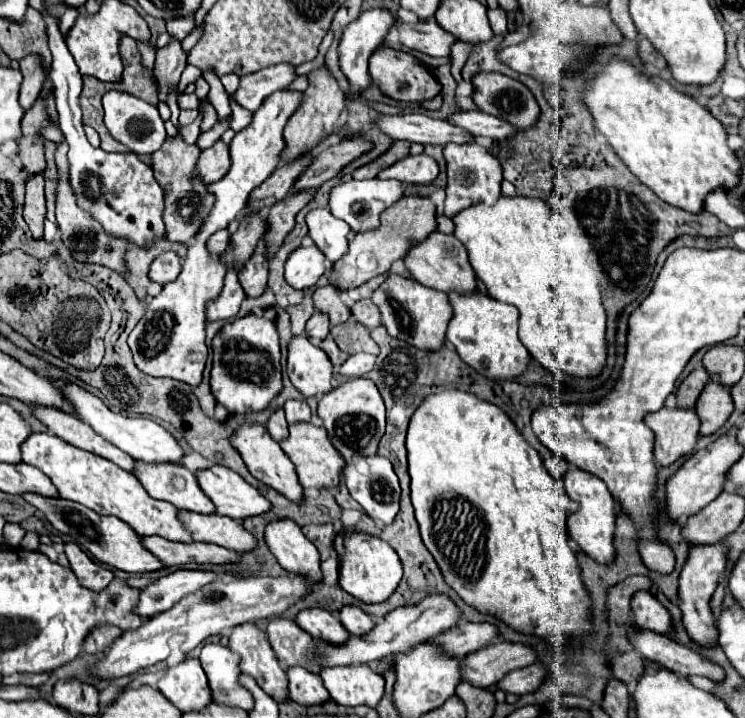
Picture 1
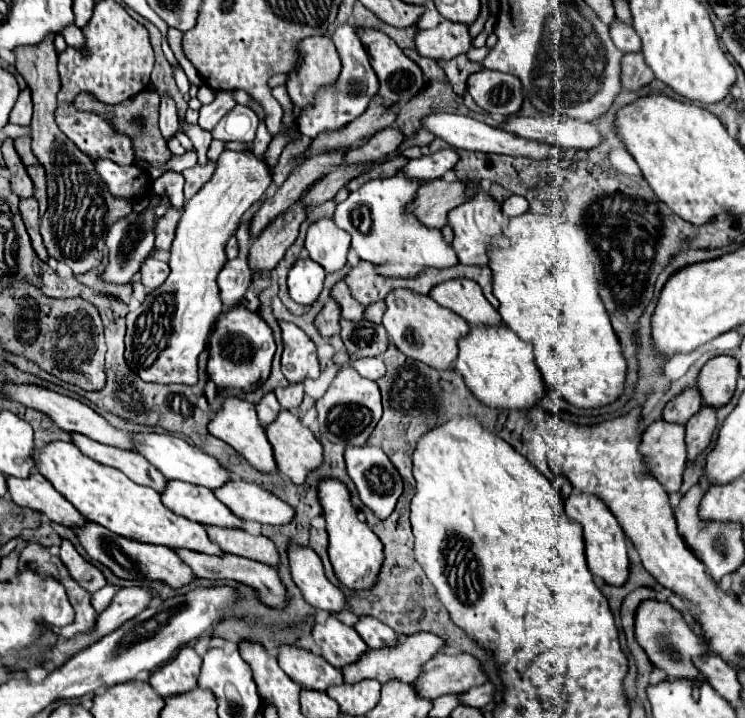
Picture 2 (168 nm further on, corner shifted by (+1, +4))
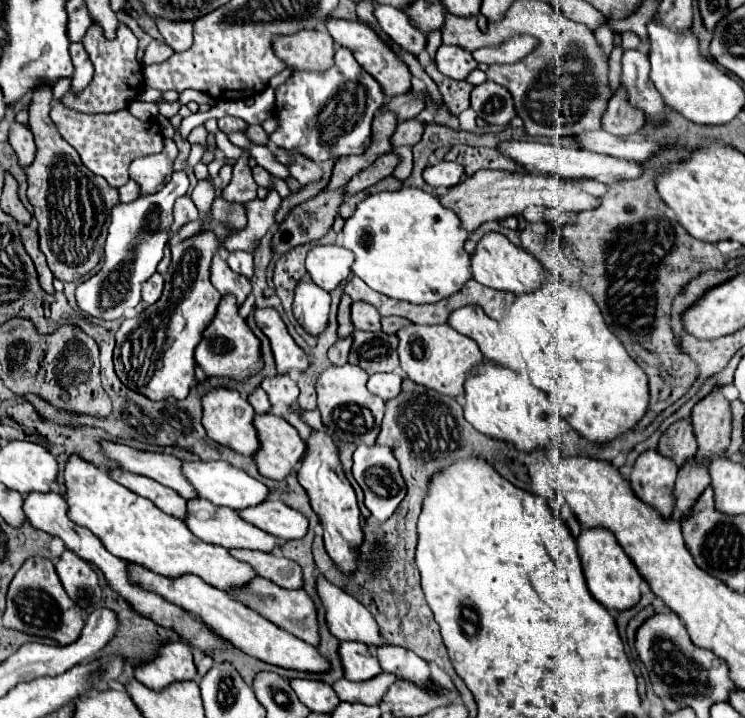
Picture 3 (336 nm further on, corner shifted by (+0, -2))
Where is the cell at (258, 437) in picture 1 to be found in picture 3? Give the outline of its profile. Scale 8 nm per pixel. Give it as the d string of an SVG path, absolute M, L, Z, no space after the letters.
M218 388L218 390L208 392L202 398L202 406L204 406L202 424L206 428L206 434L214 442L232 448L234 452L238 452L238 454L242 454L246 458L254 458L256 456L256 452L260 450L260 440L258 440L256 428L252 424L252 420L254 420L254 408L250 406L250 402L246 398L242 398L236 390Z

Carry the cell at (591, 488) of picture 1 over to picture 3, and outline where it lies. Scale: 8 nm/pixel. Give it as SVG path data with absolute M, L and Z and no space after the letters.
M582 528L580 536L576 538L578 552L582 558L582 568L586 576L586 584L592 596L604 604L608 610L628 610L640 600L640 572L634 568L634 562L626 556L622 546L618 544L616 536L608 528Z

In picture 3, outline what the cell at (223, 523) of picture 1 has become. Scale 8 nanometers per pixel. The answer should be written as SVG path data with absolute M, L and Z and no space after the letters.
M230 550L232 556L236 556L242 562L248 562L258 576L264 576L282 588L302 588L302 570L296 562L274 556L270 552L258 552L258 550Z

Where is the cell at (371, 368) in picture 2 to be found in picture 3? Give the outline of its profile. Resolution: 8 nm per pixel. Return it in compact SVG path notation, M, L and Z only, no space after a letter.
M376 372L368 378L368 390L380 396L382 400L388 400L400 392L400 384L404 380L404 372Z

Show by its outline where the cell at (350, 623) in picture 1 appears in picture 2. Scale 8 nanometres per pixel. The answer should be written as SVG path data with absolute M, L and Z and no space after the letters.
M361 616L355 630L359 632L359 636L365 640L365 644L375 650L375 648L383 648L383 646L393 646L395 638L399 638L389 626L385 626L383 622L379 622L377 618L365 618Z

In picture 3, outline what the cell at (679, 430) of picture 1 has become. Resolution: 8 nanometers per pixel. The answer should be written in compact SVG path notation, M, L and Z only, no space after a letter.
M646 450L638 456L630 484L638 496L656 510L662 510L662 516L672 516L676 506L674 500L674 482L676 482L678 466L670 456L662 456L658 450Z

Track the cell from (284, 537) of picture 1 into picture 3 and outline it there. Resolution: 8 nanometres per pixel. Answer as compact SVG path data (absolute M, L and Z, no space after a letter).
M322 574L316 578L316 592L326 610L326 624L338 640L356 640L370 646L384 642L372 614L350 594L330 584Z

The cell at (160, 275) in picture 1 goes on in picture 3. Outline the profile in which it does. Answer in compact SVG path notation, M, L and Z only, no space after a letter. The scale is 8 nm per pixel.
M158 272L152 278L148 278L142 284L142 300L146 304L154 304L160 298L160 294L162 294L162 284L164 284L164 280L162 280L162 276Z

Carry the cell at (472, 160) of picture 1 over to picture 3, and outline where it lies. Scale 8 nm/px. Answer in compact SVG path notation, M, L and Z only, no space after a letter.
M486 232L478 240L474 252L470 254L470 270L476 282L496 290L508 290L512 294L524 294L536 290L544 276L542 266L532 254L526 254L522 248L514 246L504 234L498 232Z

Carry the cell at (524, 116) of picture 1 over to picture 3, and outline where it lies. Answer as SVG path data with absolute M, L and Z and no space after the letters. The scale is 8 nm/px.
M490 80L474 86L470 102L474 112L488 124L506 126L516 116L510 92L504 86Z

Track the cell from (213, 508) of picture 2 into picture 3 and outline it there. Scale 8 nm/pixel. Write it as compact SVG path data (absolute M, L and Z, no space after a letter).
M190 498L188 500L184 524L200 540L212 542L212 544L220 544L224 548L246 548L246 550L272 552L278 546L278 538L274 538L272 534L266 534L260 528L254 528L252 524L242 520L232 508L218 508L218 506L214 506L212 502L208 502L204 498Z

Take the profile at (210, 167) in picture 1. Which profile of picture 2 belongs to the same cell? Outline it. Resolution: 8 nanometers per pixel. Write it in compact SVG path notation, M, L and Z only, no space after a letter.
M207 162L207 166L193 166L189 170L183 170L185 176L185 200L191 200L207 182L207 178L211 178L215 170L215 162Z

